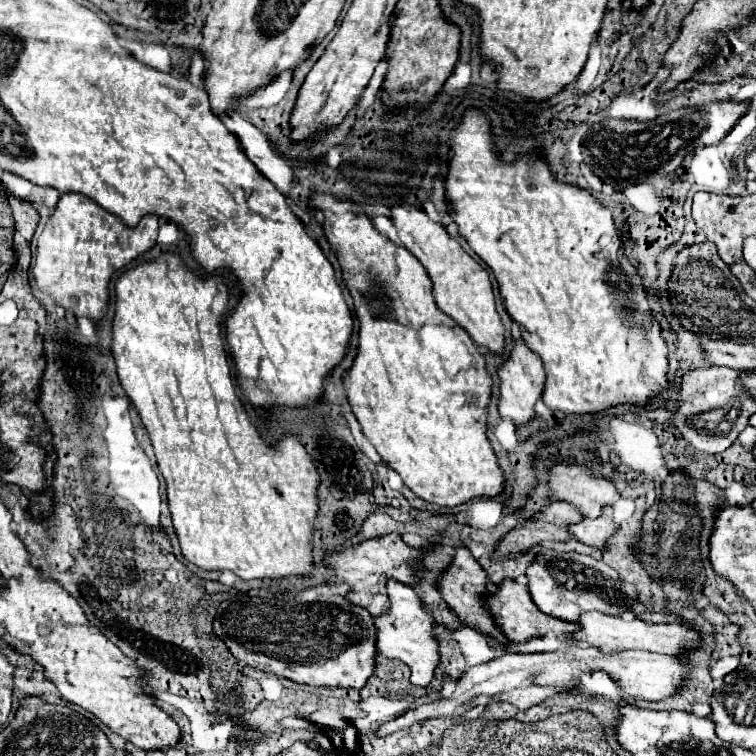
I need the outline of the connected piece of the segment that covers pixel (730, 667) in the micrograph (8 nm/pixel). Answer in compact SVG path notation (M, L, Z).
M729 656L729 658L717 660L717 662L711 666L709 672L711 672L711 678L713 678L713 680L719 680L719 678L723 678L725 674L733 672L737 666L739 666L739 656Z

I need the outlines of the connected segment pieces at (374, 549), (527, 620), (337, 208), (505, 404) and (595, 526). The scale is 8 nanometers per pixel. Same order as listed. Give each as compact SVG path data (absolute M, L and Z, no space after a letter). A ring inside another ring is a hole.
M387 534L381 538L373 540L363 540L353 546L345 546L341 552L333 552L325 556L325 566L341 582L347 582L351 590L347 592L347 600L351 604L363 606L365 610L371 612L371 616L379 616L387 608L387 592L385 592L385 582L387 578L395 578L403 584L413 584L417 580L413 568L417 562L423 558L423 552L427 548L411 548L407 546L399 534Z
M503 580L501 584L497 584L495 592L489 592L485 596L481 596L481 602L485 604L485 610L491 612L491 618L495 622L495 626L511 640L511 642L525 642L531 640L535 636L543 636L547 632L555 632L557 636L569 636L573 632L579 630L577 624L569 624L565 620L557 620L551 616L545 616L531 600L527 586L517 584L515 580Z
M313 192L311 198L309 198L309 206L313 210L319 210L323 212L323 230L325 230L325 238L329 240L331 248L335 250L337 254L337 260L341 264L341 270L343 270L343 282L347 286L347 290L351 292L353 296L353 302L355 302L355 312L359 316L359 346L357 346L357 356L351 364L351 368L345 372L345 376L341 378L343 380L343 386L345 386L345 392L347 392L347 398L349 398L349 404L353 408L353 414L355 418L359 420L361 424L361 430L363 434L369 438L369 442L375 446L375 450L379 452L379 456L383 458L383 462L387 462L401 478L403 478L403 484L409 486L419 498L431 502L431 504L439 504L439 506L459 506L459 504L465 504L469 502L471 498L481 498L481 496L497 496L501 490L503 490L503 472L497 464L497 456L485 436L485 430L487 430L487 404L489 404L489 398L491 398L491 376L487 374L487 368L485 368L485 358L479 354L475 342L469 338L469 334L457 324L453 322L445 312L439 310L439 306L435 304L433 300L433 294L431 294L431 278L429 274L425 272L423 264L403 246L395 244L393 240L389 240L387 236L383 236L375 224L371 222L371 218L365 214L365 212L359 212L361 206L355 204L353 200L349 198L337 198L333 194L325 194L325 192ZM375 290L377 294L381 294L383 298L377 298L381 302L387 302L387 308L391 312L391 318L389 320L381 320L377 314L371 312L369 304L367 304L367 294Z
M513 340L513 350L507 358L503 358L503 364L497 368L499 376L499 414L507 420L511 420L515 426L525 424L533 418L535 410L533 404L541 398L543 382L545 382L545 370L541 364L541 358L533 354L533 350L523 340Z
M605 506L599 518L595 518L595 520L585 518L585 520L581 520L581 524L571 524L571 526L569 526L569 534L571 534L575 540L583 542L583 544L603 548L603 546L605 546L605 540L607 540L607 538L613 534L613 530L617 528L611 514L613 514L611 506Z

